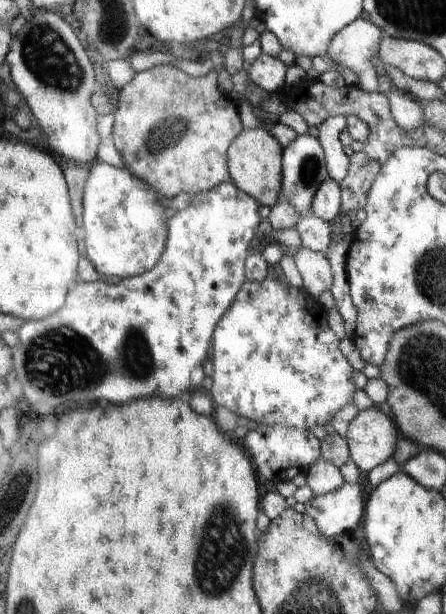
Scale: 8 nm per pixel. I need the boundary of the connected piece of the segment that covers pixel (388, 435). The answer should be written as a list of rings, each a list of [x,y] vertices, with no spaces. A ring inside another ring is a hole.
[[[372,406],[370,409],[359,411],[359,414],[348,424],[345,440],[347,441],[351,460],[360,471],[370,473],[374,467],[382,465],[392,457],[400,431],[390,415],[387,416],[380,407]]]

